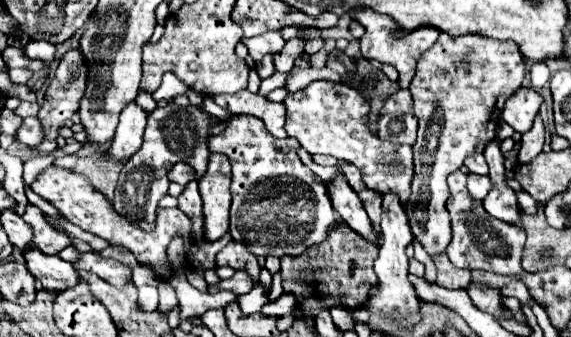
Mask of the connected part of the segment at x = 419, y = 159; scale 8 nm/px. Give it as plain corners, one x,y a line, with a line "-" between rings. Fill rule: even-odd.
442,33
436,41
436,45
422,55
420,63
418,63
418,69
416,69
416,77
412,79
410,83
410,93
412,93
412,99
414,99
414,113
418,117
418,137
416,137
416,143
414,143
414,177
412,177
412,195
406,203
406,215
410,219
410,227
412,227
412,233
414,237
422,243
422,247
430,253
430,255
436,255
440,251
444,251
450,243
450,215
448,215
448,209
446,209
446,201
450,197
450,189
448,189
448,175
456,169
462,167
464,159
476,151
482,151
484,145
488,141
494,139
494,129
496,125
500,123
500,111
504,107
504,101
508,99
508,95
512,95
512,91
516,91
522,81
524,81
524,75
526,75
526,67
524,67
524,57
520,53
520,47
514,43
514,41
500,41
500,39
490,39
490,37
484,37
484,35
462,35
462,37
450,37
448,33

